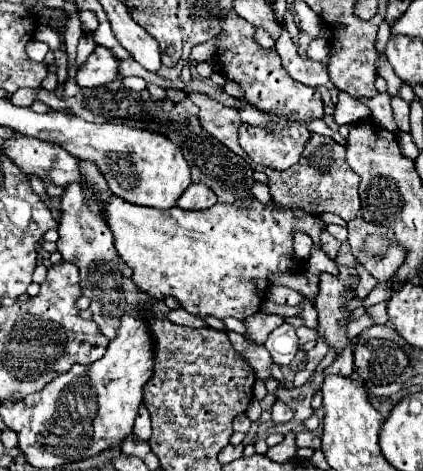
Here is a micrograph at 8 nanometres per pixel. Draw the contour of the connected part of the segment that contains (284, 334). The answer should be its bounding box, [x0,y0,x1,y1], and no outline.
[265,322,299,366]

